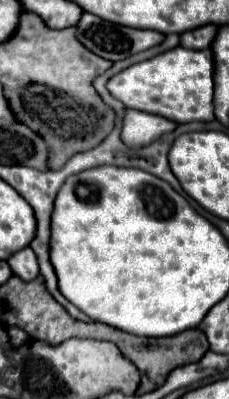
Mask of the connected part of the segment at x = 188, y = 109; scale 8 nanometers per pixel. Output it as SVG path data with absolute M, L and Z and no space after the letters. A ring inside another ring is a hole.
M177 46L151 60L139 62L121 74L113 76L107 84L109 92L127 108L147 114L159 114L171 122L211 122L213 114L213 50L187 50Z

